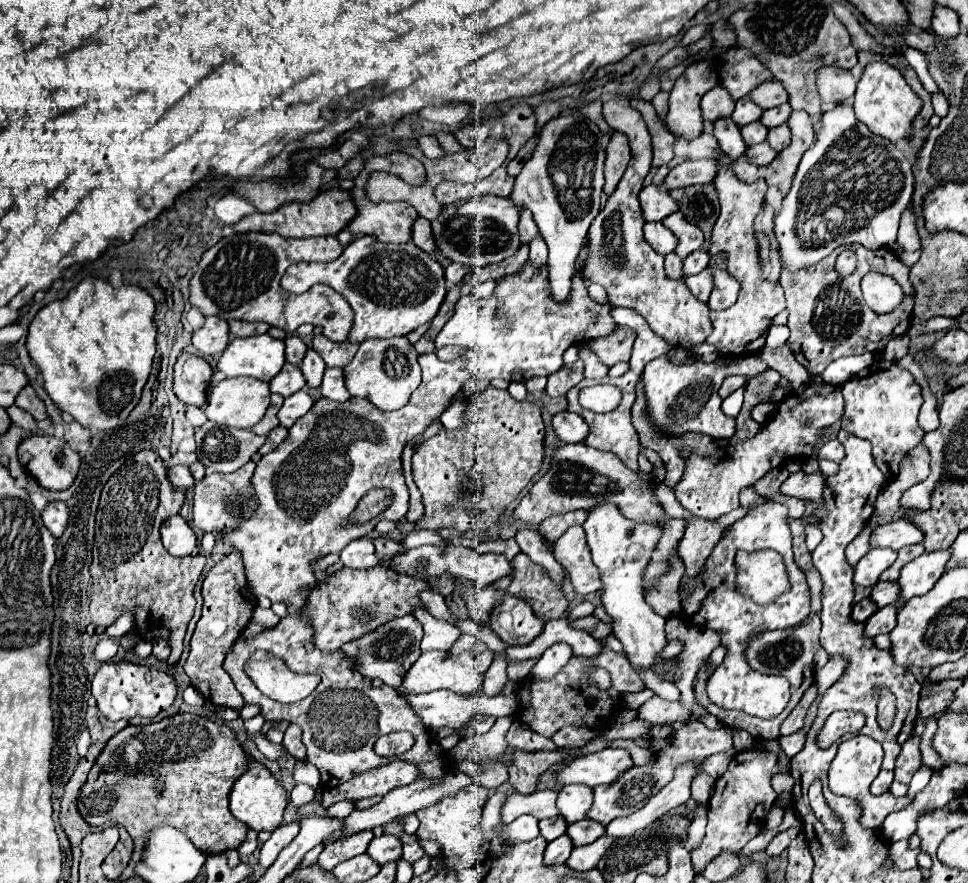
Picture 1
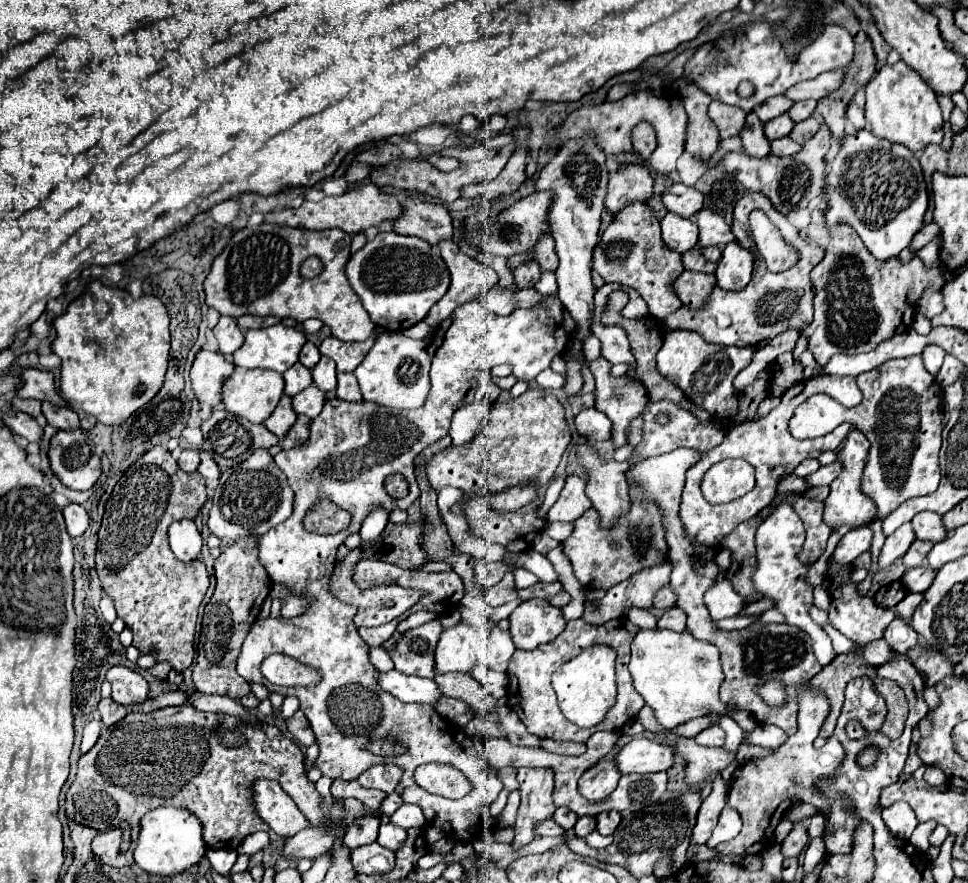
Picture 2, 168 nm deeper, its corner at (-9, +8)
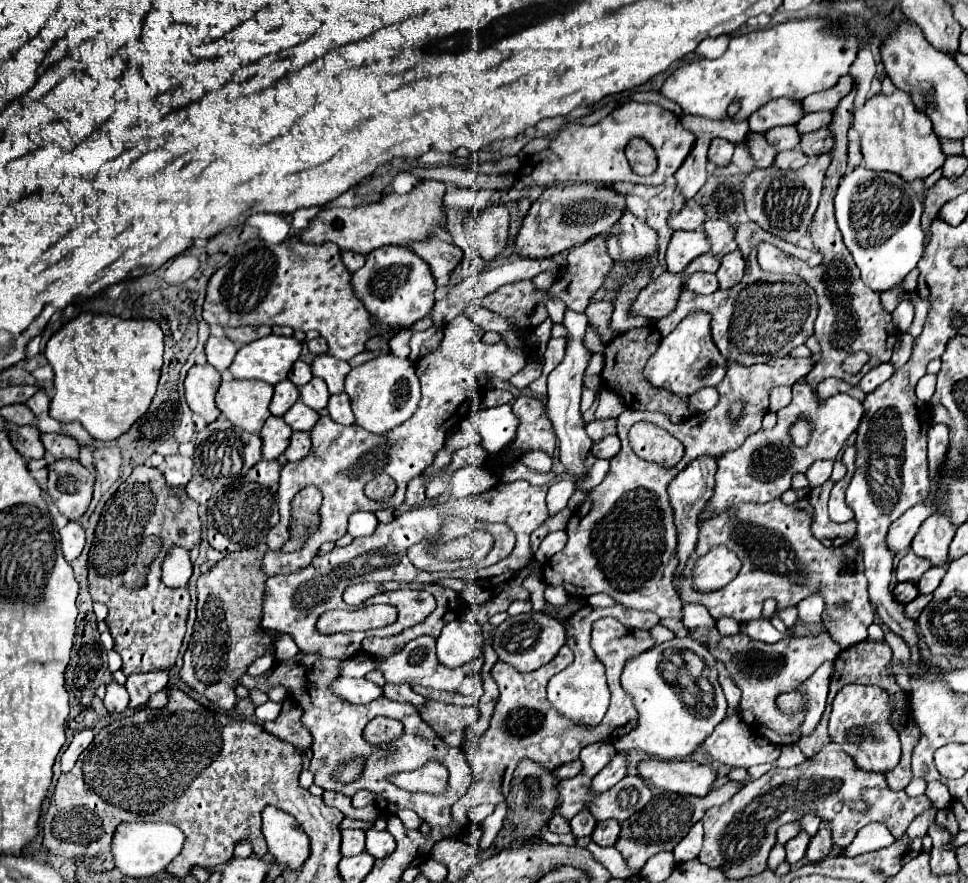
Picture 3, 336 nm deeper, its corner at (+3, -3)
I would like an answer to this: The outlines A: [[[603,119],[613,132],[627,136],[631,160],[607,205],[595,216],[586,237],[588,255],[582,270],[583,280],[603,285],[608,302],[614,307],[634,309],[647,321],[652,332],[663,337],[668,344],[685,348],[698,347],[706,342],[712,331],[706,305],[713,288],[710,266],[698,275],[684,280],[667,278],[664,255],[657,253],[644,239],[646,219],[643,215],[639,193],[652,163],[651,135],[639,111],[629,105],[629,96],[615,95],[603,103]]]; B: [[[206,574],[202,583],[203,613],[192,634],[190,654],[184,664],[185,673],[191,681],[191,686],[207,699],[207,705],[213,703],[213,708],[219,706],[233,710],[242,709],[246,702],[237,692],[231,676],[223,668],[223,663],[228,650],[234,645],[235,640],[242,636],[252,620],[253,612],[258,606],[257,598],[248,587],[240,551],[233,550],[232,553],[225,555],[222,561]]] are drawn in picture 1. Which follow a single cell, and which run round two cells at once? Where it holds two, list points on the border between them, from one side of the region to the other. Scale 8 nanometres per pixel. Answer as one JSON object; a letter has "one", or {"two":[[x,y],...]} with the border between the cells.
{"A":{"two":[[684,280],[683,282],[688,290],[699,300],[706,303]]},"B":"one"}

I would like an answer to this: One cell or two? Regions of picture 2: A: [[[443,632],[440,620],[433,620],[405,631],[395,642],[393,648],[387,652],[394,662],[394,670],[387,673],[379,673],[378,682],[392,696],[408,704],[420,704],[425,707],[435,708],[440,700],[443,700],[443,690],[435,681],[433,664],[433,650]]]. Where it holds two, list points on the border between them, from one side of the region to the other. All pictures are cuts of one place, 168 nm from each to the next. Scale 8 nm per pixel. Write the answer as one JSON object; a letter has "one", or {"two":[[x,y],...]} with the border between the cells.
{"A":{"two":[[394,670],[408,675],[434,678]]}}

